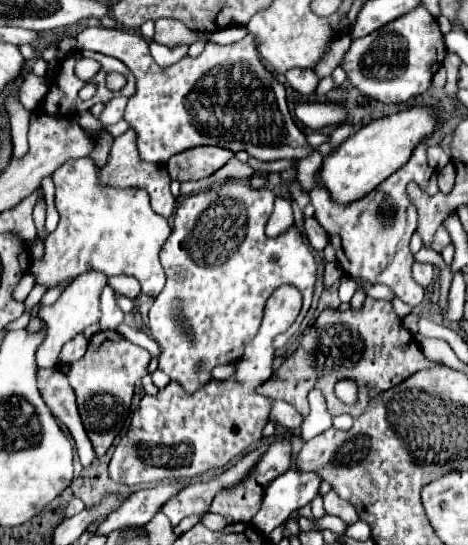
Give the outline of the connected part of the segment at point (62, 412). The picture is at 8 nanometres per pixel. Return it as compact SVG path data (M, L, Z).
M56 367L40 369L38 389L40 389L42 399L50 407L50 411L56 415L56 419L60 419L68 427L70 435L76 441L76 451L80 455L80 463L84 467L88 467L96 459L96 453L82 427L78 407L76 407L76 395L74 395L68 379Z

